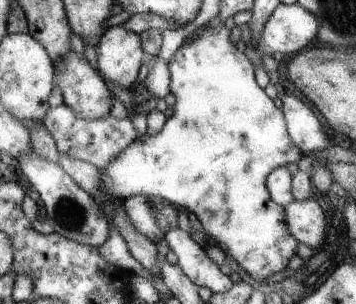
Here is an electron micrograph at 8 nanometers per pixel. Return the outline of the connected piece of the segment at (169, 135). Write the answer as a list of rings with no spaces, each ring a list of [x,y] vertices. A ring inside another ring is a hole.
[[[216,16],[210,19],[206,25],[203,25],[197,34],[188,36],[182,45],[174,53],[172,59],[167,62],[169,67],[169,74],[171,77],[170,93],[175,97],[175,104],[173,105],[174,114],[166,120],[165,126],[162,127],[160,133],[149,136],[148,134],[141,135],[134,140],[124,151],[112,158],[107,166],[101,171],[101,178],[99,179],[99,187],[103,192],[114,194],[122,200],[130,196],[146,196],[147,198],[156,197],[156,199],[163,199],[164,202],[169,202],[176,208],[187,210],[188,213],[194,213],[198,221],[203,225],[204,231],[207,235],[216,241],[218,247],[228,257],[232,257],[235,264],[238,265],[245,276],[249,276],[249,280],[259,288],[270,288],[270,284],[266,284],[268,277],[272,277],[274,273],[285,270],[290,258],[296,254],[297,238],[293,237],[291,233],[285,206],[281,206],[275,202],[268,190],[268,177],[278,168],[288,165],[288,163],[296,163],[302,158],[302,149],[293,141],[291,135],[288,135],[288,125],[284,123],[284,116],[282,111],[274,105],[274,101],[264,93],[264,89],[258,87],[256,79],[254,79],[254,65],[250,63],[250,59],[244,55],[244,51],[236,49],[236,45],[230,41],[230,31],[228,27],[222,23],[221,17]]]

